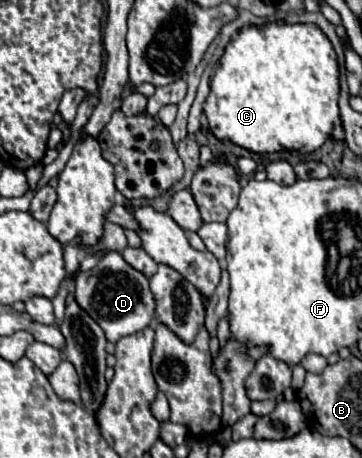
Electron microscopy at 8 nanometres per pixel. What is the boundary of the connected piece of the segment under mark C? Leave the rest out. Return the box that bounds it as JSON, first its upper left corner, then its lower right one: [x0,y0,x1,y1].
[205,21,344,153]

